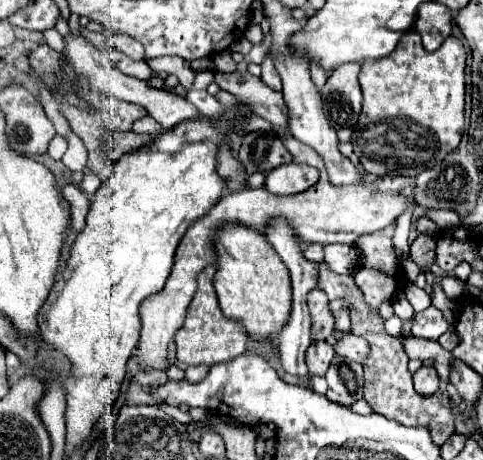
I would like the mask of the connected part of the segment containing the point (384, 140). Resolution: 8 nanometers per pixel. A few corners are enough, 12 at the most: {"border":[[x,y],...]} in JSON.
{"border":[[405,31],[359,73],[353,153],[415,177],[457,149],[465,61]]}

